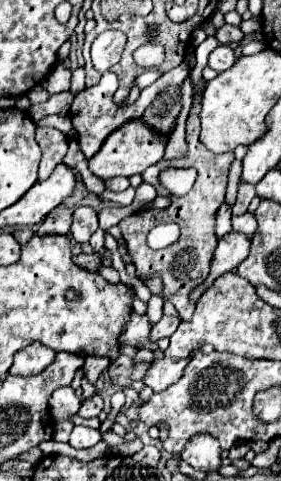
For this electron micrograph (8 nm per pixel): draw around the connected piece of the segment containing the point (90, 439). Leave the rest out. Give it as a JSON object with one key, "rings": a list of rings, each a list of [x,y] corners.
{"rings":[[[75,426],[73,432],[71,432],[71,438],[69,438],[69,444],[75,446],[75,448],[91,448],[99,440],[101,440],[99,430],[93,430],[93,428],[87,428],[87,426]]]}

